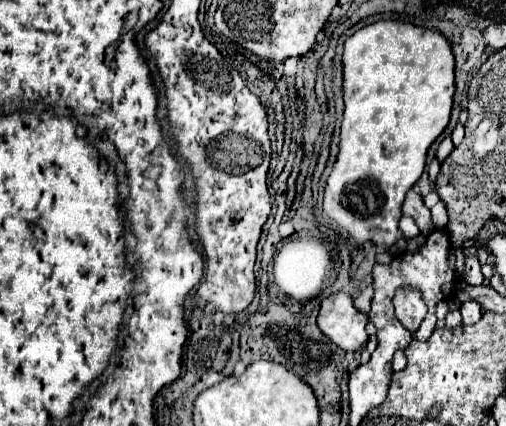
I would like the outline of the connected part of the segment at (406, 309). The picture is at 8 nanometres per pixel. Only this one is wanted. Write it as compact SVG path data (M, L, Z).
M401 288L395 298L396 318L410 330L410 321L418 321L424 319L427 311L427 306L421 296L417 294L417 290L409 290L409 288Z

